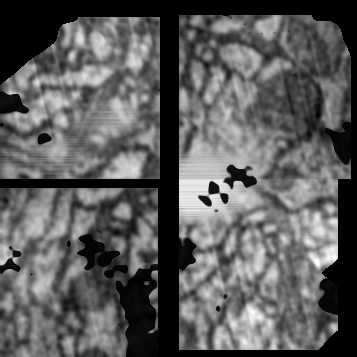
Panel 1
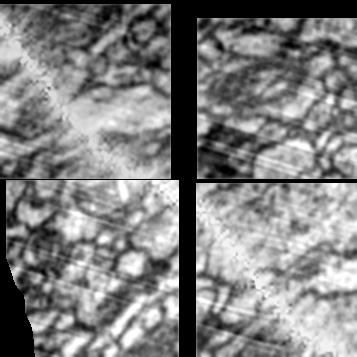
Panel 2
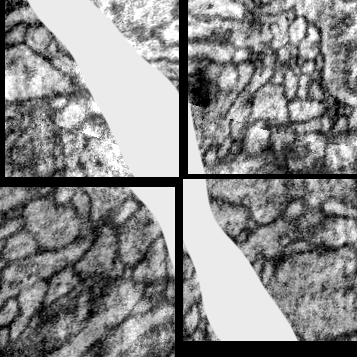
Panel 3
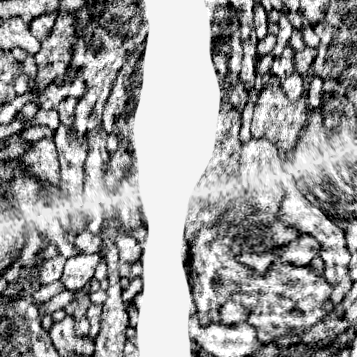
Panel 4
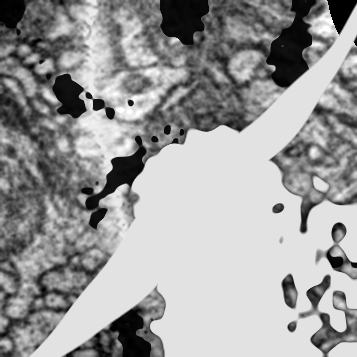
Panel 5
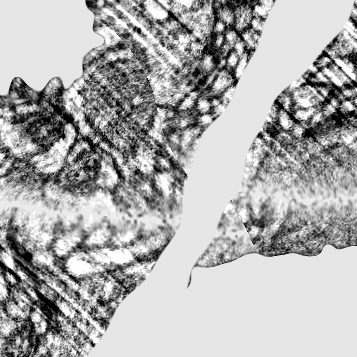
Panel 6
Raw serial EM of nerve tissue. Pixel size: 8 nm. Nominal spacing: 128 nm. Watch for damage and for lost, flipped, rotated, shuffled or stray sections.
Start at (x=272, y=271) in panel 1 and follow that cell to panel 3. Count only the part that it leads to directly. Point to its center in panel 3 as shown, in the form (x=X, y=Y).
(x=154, y=269)

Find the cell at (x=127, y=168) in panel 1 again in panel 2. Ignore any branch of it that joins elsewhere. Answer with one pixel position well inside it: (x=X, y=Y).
(x=130, y=111)

